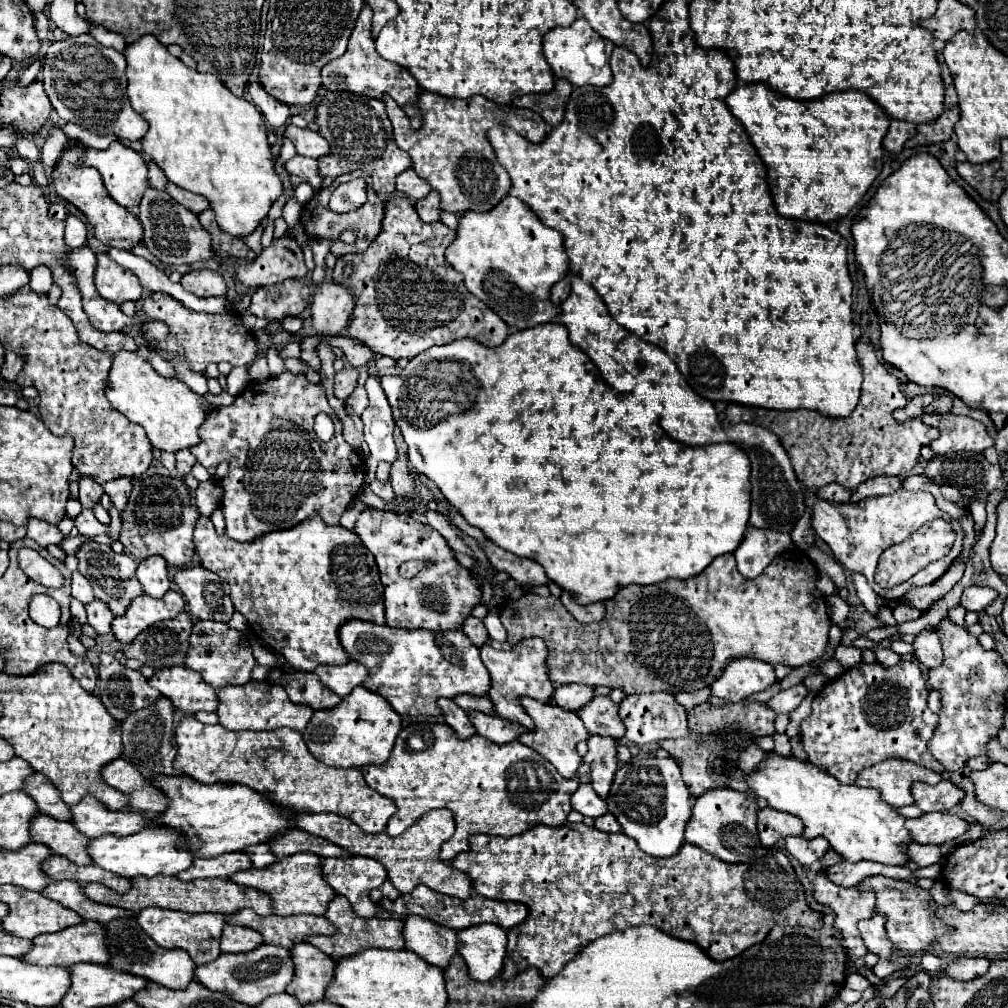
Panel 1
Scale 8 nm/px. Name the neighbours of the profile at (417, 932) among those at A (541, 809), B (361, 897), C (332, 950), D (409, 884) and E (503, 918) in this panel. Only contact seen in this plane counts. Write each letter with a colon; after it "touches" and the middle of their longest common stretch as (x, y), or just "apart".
A: apart
B: apart
C: touches (402, 933)
D: apart
E: touches (431, 921)

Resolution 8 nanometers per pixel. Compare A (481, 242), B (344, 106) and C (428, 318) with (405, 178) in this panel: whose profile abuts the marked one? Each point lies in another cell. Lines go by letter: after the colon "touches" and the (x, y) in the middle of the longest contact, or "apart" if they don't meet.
A: apart
B: touches (398, 175)
C: touches (408, 198)

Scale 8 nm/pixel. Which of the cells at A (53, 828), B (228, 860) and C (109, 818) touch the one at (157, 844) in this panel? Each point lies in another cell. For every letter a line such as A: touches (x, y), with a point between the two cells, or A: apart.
A: touches (87, 852)
B: touches (187, 868)
C: touches (119, 836)

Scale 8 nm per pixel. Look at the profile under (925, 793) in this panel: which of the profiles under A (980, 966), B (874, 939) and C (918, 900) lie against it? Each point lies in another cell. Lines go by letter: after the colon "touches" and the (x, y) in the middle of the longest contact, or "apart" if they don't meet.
A: apart
B: apart
C: apart

